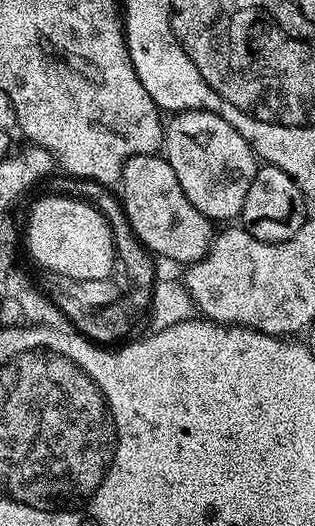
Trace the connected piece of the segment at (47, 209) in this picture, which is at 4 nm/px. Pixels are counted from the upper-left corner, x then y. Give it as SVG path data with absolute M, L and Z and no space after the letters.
M40 196L32 206L32 215L28 218L28 250L41 271L61 273L77 280L102 280L109 277L112 265L117 265L116 245L112 242L112 230L107 220L88 202L78 198L57 198Z

